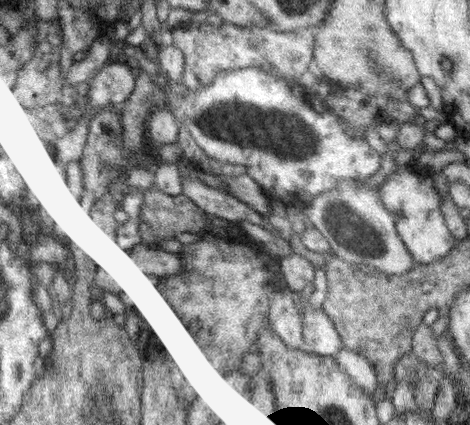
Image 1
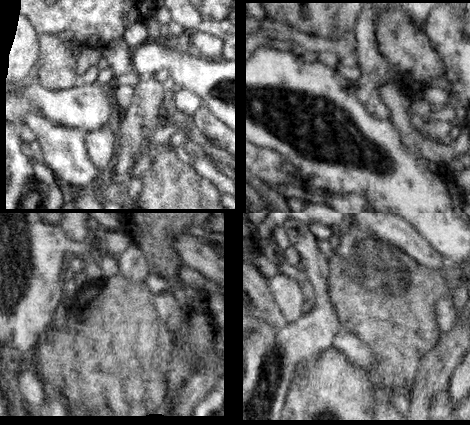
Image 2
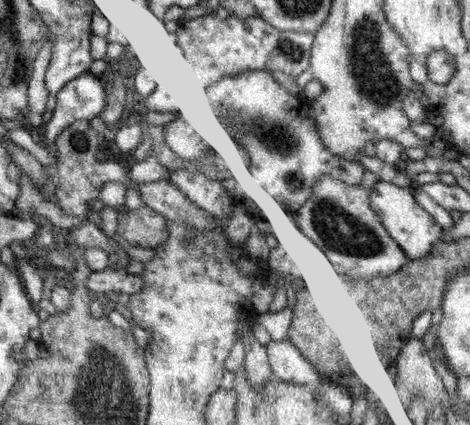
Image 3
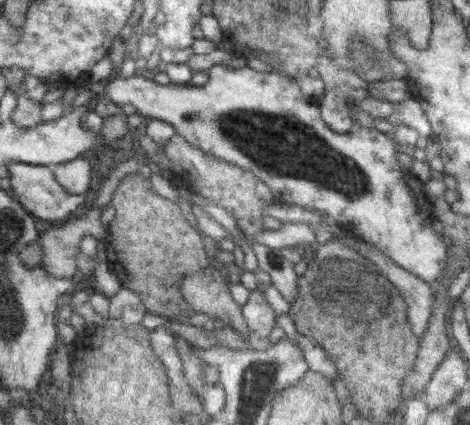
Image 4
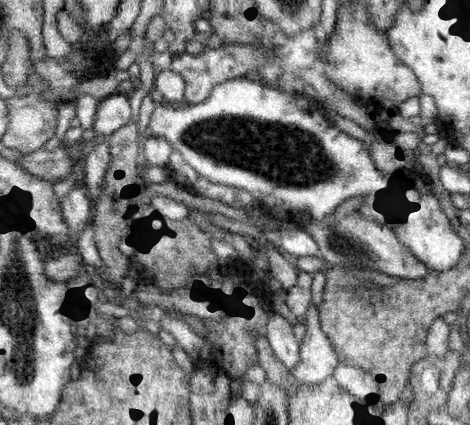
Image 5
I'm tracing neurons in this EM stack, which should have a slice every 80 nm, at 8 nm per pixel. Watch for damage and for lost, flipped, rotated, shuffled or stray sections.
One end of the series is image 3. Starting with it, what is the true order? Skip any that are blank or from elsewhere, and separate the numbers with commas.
3, 1, 5, 2, 4

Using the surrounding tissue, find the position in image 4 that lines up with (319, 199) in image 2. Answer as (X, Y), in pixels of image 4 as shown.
(285, 215)

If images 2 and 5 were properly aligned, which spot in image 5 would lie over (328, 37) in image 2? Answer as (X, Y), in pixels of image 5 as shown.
(288, 61)

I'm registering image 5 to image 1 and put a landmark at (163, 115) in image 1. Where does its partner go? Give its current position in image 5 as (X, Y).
(155, 137)

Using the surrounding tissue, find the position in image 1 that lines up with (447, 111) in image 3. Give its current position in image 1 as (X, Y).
(463, 104)

